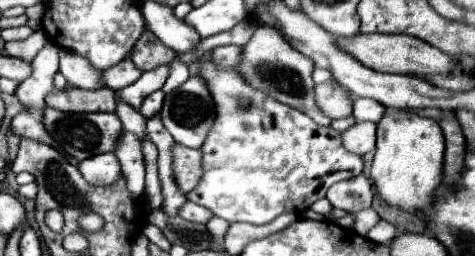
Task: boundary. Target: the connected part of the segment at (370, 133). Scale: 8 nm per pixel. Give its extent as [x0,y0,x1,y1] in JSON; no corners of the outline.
[343,122,377,154]

